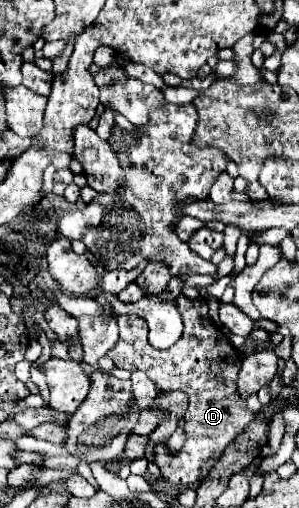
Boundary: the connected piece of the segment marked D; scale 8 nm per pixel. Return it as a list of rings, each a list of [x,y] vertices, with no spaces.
[[[185,295],[175,299],[175,305],[183,317],[183,335],[181,339],[165,351],[151,347],[148,341],[147,321],[139,315],[119,315],[121,337],[117,345],[107,353],[119,369],[143,371],[157,387],[159,393],[183,391],[189,395],[189,413],[185,415],[185,445],[179,453],[169,453],[165,443],[157,443],[153,457],[161,475],[175,485],[193,485],[199,479],[199,467],[205,459],[213,461],[213,455],[221,455],[227,445],[235,441],[237,435],[245,431],[245,425],[251,421],[245,399],[237,391],[237,375],[243,365],[243,355],[229,343],[223,333],[207,333],[211,329],[211,319],[207,303],[197,307]]]

